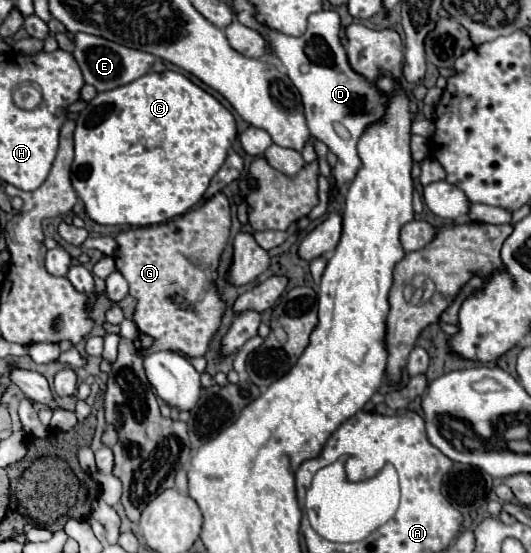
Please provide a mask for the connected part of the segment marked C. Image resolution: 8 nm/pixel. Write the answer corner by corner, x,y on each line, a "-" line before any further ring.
163,71
163,73
147,73
127,85
115,87
111,91
103,91
97,93
97,97
87,103
87,107
75,117
77,119
77,127
75,127
75,161
73,161
73,175
71,175
71,183
77,191
77,195
83,199
87,215
101,223
101,225
137,225
137,227
145,227
145,225
157,225
157,223
165,223
177,215
183,215
185,211
189,211
195,203
201,201
201,197
205,195
211,177
219,171
219,167
223,165
227,151
231,149
235,137
237,137
237,127
235,127
235,119
233,115
205,89
201,89
199,85
195,85
191,79
187,79
181,73
175,71

